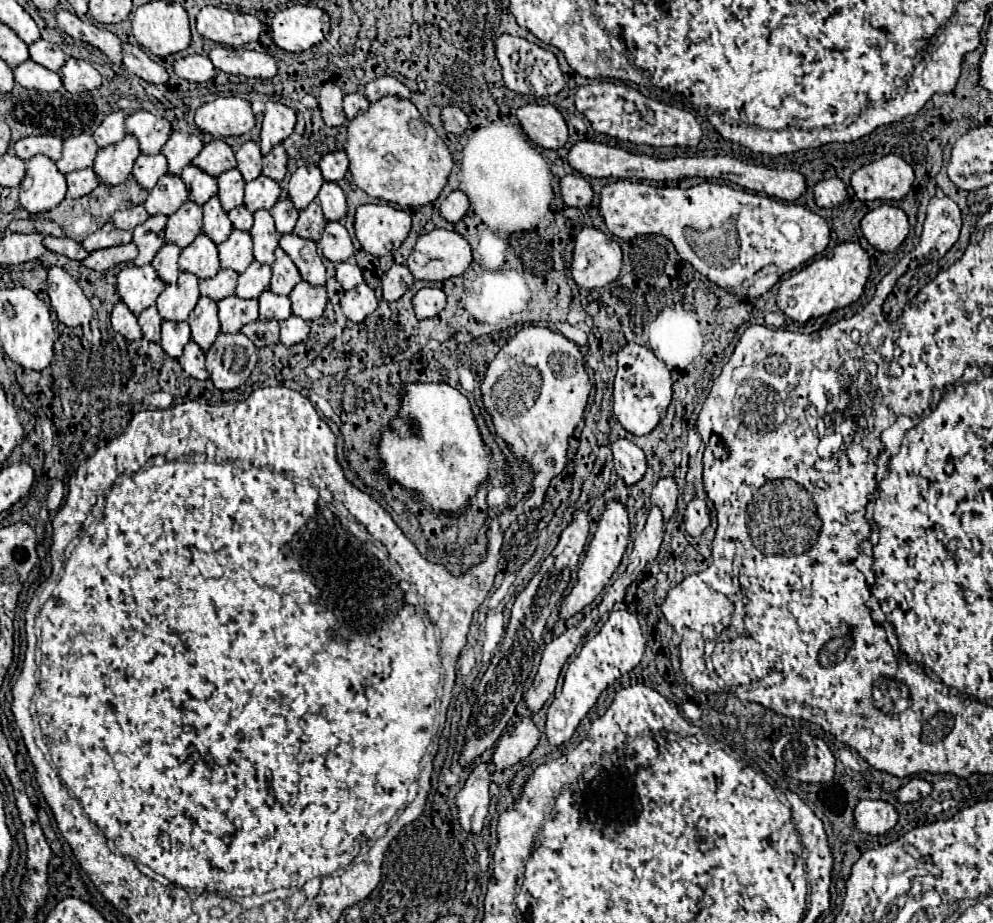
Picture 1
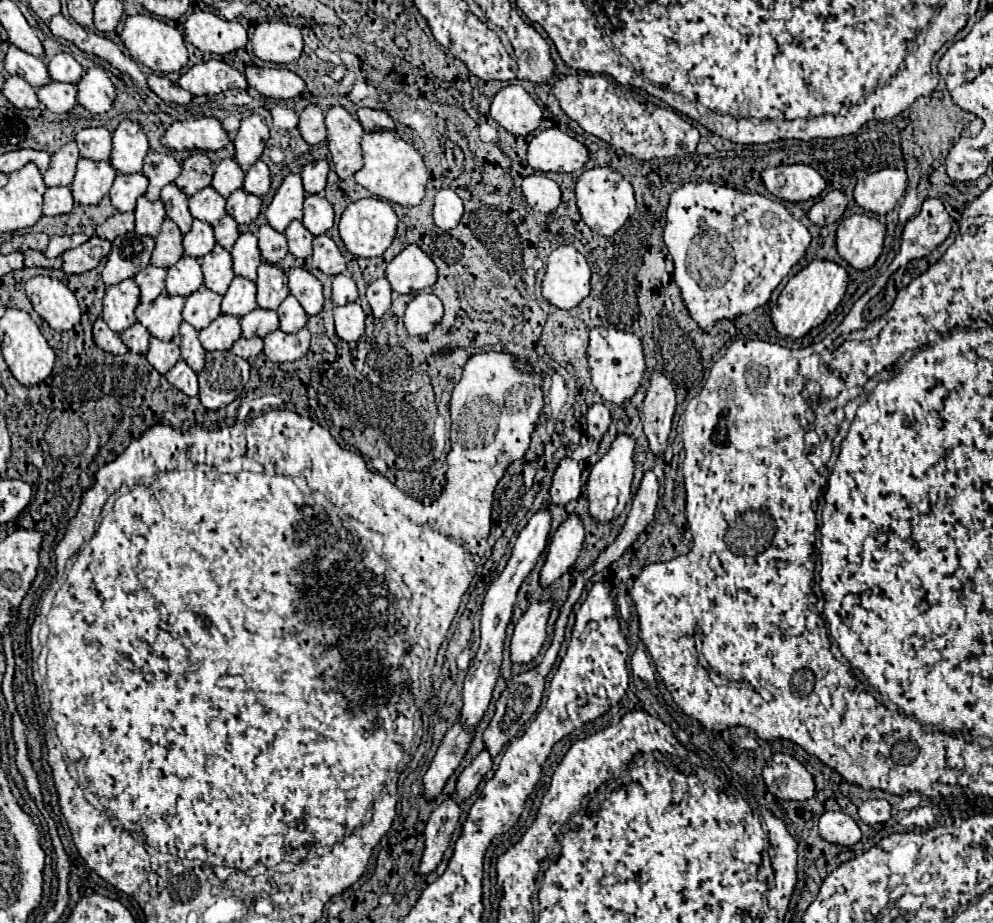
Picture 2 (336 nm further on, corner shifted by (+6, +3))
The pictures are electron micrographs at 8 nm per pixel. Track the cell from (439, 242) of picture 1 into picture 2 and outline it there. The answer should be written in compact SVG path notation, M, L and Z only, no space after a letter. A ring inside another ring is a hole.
M414 243L400 251L386 267L386 279L396 293L416 293L432 287L438 279L434 261Z

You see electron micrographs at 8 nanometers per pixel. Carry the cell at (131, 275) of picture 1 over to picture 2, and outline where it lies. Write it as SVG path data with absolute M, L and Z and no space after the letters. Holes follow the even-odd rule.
M126 279L118 285L112 285L106 289L104 295L104 311L102 319L108 323L108 327L116 333L122 333L136 321L134 309L140 303L140 289L134 279Z

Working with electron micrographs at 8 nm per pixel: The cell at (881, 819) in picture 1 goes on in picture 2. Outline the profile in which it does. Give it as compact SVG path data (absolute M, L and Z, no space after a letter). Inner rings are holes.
M828 811L820 817L820 835L838 845L854 845L862 839L862 831L858 823L844 811Z

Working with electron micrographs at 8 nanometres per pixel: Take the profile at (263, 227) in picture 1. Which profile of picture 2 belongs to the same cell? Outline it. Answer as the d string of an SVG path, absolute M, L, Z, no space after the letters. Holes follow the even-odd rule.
M242 233L232 247L232 259L234 259L234 273L254 281L256 269L262 263L258 239L252 233Z

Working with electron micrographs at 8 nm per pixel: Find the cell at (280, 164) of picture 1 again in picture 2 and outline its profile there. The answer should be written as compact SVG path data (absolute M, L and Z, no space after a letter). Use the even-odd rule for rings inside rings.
M256 161L248 171L246 171L246 181L244 181L244 191L254 193L258 197L266 195L270 189L270 169L264 161Z

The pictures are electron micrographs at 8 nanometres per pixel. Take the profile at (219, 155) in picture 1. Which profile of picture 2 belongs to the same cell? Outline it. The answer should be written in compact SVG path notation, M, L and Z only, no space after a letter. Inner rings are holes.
M194 151L182 163L182 173L174 183L190 197L190 195L198 193L200 189L204 189L206 185L210 185L212 175L214 175L214 165L208 159L208 155L202 151Z

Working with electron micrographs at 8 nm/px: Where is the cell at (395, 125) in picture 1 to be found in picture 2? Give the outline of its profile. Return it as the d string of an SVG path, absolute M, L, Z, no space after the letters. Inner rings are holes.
M378 127L372 131L364 131L362 157L364 157L364 165L354 173L354 179L362 187L366 187L372 195L378 195L390 203L398 203L406 207L418 205L422 201L428 181L424 159L410 141L400 137L396 129Z

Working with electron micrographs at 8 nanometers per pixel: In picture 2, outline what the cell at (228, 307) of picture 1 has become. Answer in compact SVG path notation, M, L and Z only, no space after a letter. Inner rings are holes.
M218 315L208 327L204 327L200 333L200 343L206 351L212 349L230 349L234 341L240 339L240 317L236 315Z

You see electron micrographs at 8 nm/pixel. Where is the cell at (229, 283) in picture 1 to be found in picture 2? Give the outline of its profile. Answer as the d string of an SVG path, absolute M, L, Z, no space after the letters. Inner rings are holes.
M200 287L192 295L186 297L186 305L182 309L182 317L190 323L196 331L208 327L220 315L220 301L222 295L210 291L208 287Z

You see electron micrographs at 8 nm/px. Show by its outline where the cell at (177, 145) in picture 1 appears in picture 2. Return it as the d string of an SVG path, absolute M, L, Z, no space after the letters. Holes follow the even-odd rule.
M148 151L146 159L144 159L144 169L142 169L142 173L150 179L146 197L150 201L156 201L160 197L162 187L172 183L180 175L180 171L182 171L180 163L170 153Z

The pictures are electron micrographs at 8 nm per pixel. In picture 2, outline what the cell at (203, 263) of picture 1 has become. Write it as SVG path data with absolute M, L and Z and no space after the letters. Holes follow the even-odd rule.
M184 255L180 257L180 261L176 265L172 265L168 269L168 277L166 277L166 291L170 295L190 295L196 289L200 289L200 285L204 283L202 277L202 267L198 263L196 257Z

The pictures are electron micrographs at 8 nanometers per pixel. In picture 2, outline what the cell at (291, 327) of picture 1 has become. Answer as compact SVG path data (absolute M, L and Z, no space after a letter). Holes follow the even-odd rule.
M306 327L296 333L284 333L278 329L264 337L264 355L272 363L296 361L298 357L306 355L308 345L310 345L310 331Z

